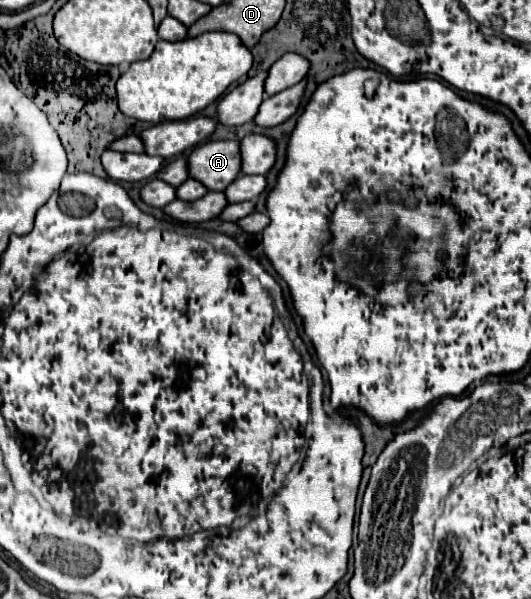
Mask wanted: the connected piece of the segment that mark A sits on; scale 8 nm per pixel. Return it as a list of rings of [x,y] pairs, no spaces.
[[[208,141],[196,147],[188,157],[188,171],[210,191],[226,191],[242,173],[240,141]]]

